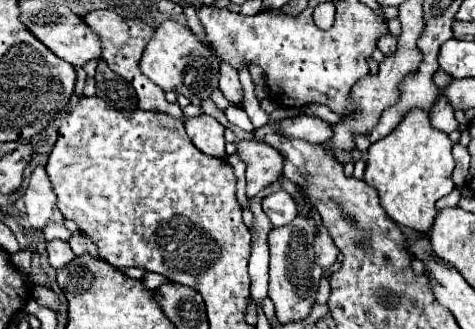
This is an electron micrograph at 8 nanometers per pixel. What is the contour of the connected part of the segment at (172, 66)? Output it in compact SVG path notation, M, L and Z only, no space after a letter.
M162 21L140 59L140 71L162 91L176 91L188 99L208 99L218 89L218 55L202 45L198 37L178 21Z

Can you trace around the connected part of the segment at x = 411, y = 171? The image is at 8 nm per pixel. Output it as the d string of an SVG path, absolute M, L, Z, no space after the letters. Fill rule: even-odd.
M410 109L390 135L386 135L378 143L370 145L366 173L364 173L364 181L368 185L376 187L376 191L380 195L380 203L386 209L386 213L396 223L400 223L408 229L414 229L414 231L422 231L422 233L426 233L430 229L430 225L434 223L436 201L454 189L454 181L452 181L452 169L454 169L452 145L454 143L450 141L450 137L444 131L438 131L432 127L430 113L432 111L426 111L426 109Z

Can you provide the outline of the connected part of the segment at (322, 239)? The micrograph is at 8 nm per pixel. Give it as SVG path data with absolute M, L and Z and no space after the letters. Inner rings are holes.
M324 225L318 229L318 237L314 239L314 251L316 251L316 265L328 277L328 269L334 265L334 261L338 257L338 247L330 239L328 231L324 229Z

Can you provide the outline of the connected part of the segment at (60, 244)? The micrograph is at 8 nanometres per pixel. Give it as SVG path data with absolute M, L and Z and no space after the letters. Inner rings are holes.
M52 241L48 243L48 257L50 257L50 265L58 271L66 265L70 265L70 261L74 261L74 253L70 249L70 245L66 245L64 241Z

